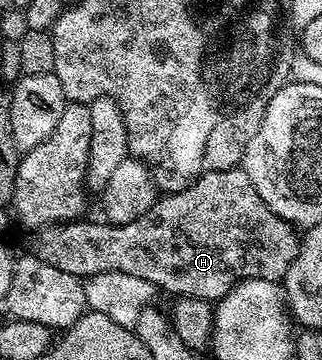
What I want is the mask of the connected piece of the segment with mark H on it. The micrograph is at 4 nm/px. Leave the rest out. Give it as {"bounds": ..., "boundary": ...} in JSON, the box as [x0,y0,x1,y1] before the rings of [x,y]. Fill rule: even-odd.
{"bounds":[28,167,299,303],"boundary":[[[241,167],[205,173],[183,191],[158,196],[147,215],[139,215],[139,219],[126,225],[96,225],[89,220],[45,225],[32,234],[33,242],[28,252],[51,267],[59,267],[59,271],[67,271],[67,275],[84,279],[96,273],[119,271],[147,279],[147,283],[157,286],[158,290],[177,293],[178,298],[198,297],[216,303],[238,283],[252,277],[280,282],[287,275],[287,267],[291,267],[299,248],[298,230],[259,199],[255,183],[247,179]]]}

